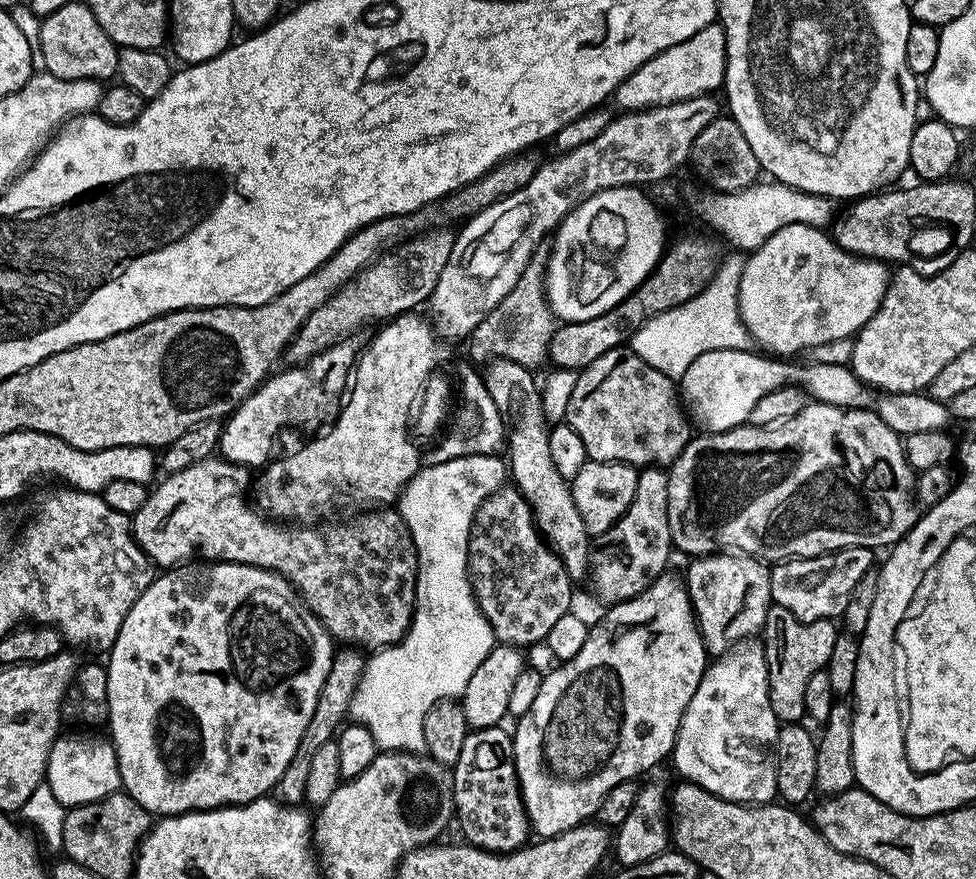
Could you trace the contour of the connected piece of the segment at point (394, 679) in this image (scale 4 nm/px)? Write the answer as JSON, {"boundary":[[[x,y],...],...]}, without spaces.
{"boundary":[[[417,571],[414,611],[408,633],[399,644],[373,651],[367,657],[354,702],[350,704],[349,717],[355,723],[367,725],[375,736],[377,749],[423,753],[426,749],[424,723],[432,707],[443,700],[463,697],[466,686],[470,686],[470,678],[474,678],[474,670],[482,666],[497,644],[490,622],[480,612],[471,576],[423,576]]]}

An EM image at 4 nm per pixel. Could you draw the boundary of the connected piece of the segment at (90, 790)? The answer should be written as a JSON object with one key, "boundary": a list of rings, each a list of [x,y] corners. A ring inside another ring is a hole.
{"boundary":[[[61,735],[48,755],[46,783],[54,790],[54,798],[65,806],[89,804],[121,791],[120,767],[111,739],[100,736]]]}

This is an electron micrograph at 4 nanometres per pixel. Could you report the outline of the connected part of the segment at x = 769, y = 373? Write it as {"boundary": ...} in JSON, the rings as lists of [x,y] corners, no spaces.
{"boundary":[[[748,348],[706,350],[698,354],[698,358],[687,361],[688,369],[684,372],[684,381],[679,381],[678,388],[682,393],[687,415],[693,421],[700,420],[704,427],[701,429],[713,433],[741,427],[754,406],[758,406],[758,402],[766,398],[766,394],[799,381],[796,379],[800,372],[792,362],[752,351]]]}

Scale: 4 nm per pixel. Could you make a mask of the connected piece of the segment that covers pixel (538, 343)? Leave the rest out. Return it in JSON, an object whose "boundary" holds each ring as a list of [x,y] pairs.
{"boundary":[[[551,239],[536,243],[526,270],[522,270],[522,278],[518,278],[518,286],[514,286],[514,290],[510,290],[510,294],[506,294],[500,305],[484,319],[484,329],[479,333],[482,347],[493,348],[505,360],[521,362],[532,362],[528,360],[536,360],[547,353],[552,345],[552,334],[558,327],[557,317],[548,305],[548,294],[544,291],[544,276],[548,273],[551,254]]]}

